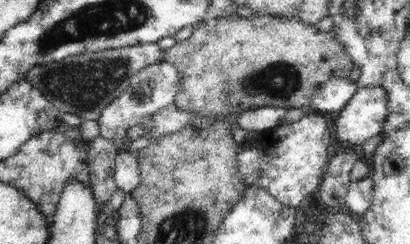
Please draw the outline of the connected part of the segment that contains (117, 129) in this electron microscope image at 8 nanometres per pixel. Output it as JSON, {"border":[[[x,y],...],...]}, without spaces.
{"border":[[[159,62],[147,65],[132,75],[126,90],[119,97],[113,99],[108,106],[100,111],[96,119],[99,124],[100,136],[109,141],[119,141],[125,137],[127,129],[139,125],[143,117],[151,116],[159,110],[169,108],[175,101],[179,89],[183,85],[183,72],[177,70],[171,63]]]}

